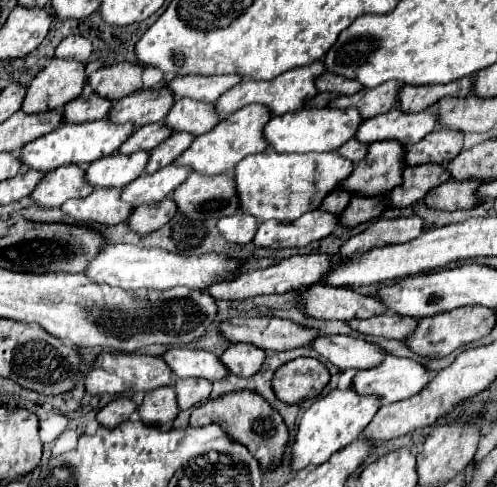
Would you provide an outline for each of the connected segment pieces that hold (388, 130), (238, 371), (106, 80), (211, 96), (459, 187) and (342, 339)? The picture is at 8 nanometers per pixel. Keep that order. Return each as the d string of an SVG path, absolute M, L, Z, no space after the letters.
M391 109L389 113L365 119L355 135L355 139L363 143L375 141L391 141L397 139L401 145L411 147L421 141L427 133L437 127L437 113L425 109L419 113L403 113L399 109Z
M235 343L229 345L221 355L221 363L227 367L229 373L237 377L251 377L261 369L261 363L265 359L265 351L253 345L245 343Z
M117 63L117 65L101 67L95 73L91 73L89 85L97 95L109 101L117 101L141 89L141 73L143 73L143 65Z
M185 75L185 77L175 77L169 83L169 89L177 97L189 97L195 101L205 101L205 103L215 103L221 93L229 91L243 79L237 79L237 75L213 75L213 79L205 79L203 75Z
M449 179L425 195L425 205L441 211L473 209L477 207L477 203L473 203L473 191L477 191L479 185L481 185L479 179L465 179L465 181Z
M319 335L311 345L319 355L329 359L335 367L343 369L369 369L387 357L377 345L349 335Z

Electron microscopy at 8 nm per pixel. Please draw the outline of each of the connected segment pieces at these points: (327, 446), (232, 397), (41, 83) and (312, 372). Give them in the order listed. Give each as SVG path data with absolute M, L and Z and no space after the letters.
M351 387L349 389L343 389L343 391L341 389L335 389L329 395L317 399L303 413L303 417L299 421L297 435L295 435L293 447L291 447L291 469L293 471L301 471L301 469L309 467L311 463L321 465L333 453L337 453L339 449L347 447L355 439L359 439L361 437L361 431L375 417L379 405L381 405L379 397L373 397L373 395L367 395L367 397L357 395Z
M249 389L231 391L203 403L201 407L195 407L191 413L191 427L205 427L209 423L219 423L223 431L229 433L229 437L247 445L253 457L261 463L263 471L279 467L283 451L289 441L289 433L281 415L275 409L271 409L271 405L265 399L261 399L261 395L257 395L255 391Z
M55 57L45 69L41 69L33 77L21 109L25 113L63 109L65 103L81 95L85 85L87 85L85 63Z
M299 357L275 371L271 387L283 403L295 405L321 395L329 383L327 367L313 357Z

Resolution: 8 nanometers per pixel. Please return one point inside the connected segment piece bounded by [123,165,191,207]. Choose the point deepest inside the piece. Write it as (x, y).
(148, 188)

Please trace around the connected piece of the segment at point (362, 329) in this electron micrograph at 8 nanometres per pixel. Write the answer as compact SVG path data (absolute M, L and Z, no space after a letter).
M385 313L385 315L375 315L369 319L351 319L347 321L347 325L353 331L359 331L363 335L377 335L377 337L387 337L387 339L407 339L413 333L413 327L417 325L417 321L411 317Z

